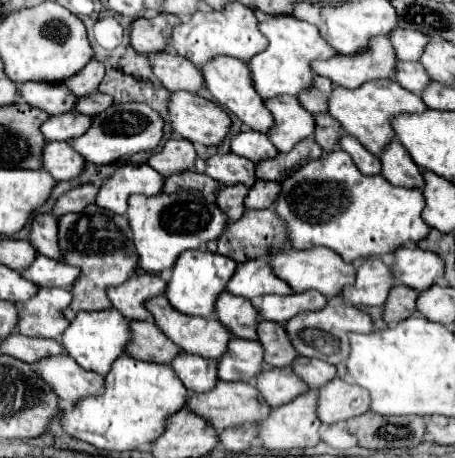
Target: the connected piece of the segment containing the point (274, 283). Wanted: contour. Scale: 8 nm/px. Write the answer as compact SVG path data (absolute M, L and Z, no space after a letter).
M267 257L245 261L237 267L235 275L227 283L227 291L251 301L257 301L263 295L275 293L275 295L291 295L293 289L279 279L269 265Z

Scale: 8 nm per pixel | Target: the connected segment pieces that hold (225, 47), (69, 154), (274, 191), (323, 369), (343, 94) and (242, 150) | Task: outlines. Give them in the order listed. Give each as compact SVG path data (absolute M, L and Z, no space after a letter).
M229 3L225 11L197 11L189 21L177 25L173 29L171 49L175 49L179 55L187 57L197 67L209 63L215 57L227 55L241 61L251 61L257 53L261 53L267 47L265 35L259 31L259 21L255 17L255 11L241 5L241 3Z
M49 141L43 149L43 169L57 181L77 179L85 169L85 159L65 141Z
M257 181L247 195L247 209L267 209L273 207L281 191L281 185L275 181Z
M299 357L293 363L293 371L299 373L299 377L311 387L319 389L331 379L337 377L337 367L331 363L323 363L321 359L309 359L309 357Z
M379 79L369 81L361 85L359 89L343 89L335 87L329 97L329 113L343 125L343 131L353 135L363 143L365 149L369 149L373 155L381 155L381 151L393 141L395 131L391 129L391 119L401 113L423 113L427 111L427 105L423 99L415 93L405 91L399 83Z
M245 129L245 131L241 131L239 135L233 137L231 151L235 155L251 159L253 163L259 163L259 161L265 161L265 159L271 159L271 157L279 155L279 151L269 141L267 133L249 131L249 129Z

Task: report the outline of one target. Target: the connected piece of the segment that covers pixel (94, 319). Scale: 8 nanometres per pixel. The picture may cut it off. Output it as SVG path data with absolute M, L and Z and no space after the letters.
M105 309L99 313L79 313L77 319L67 327L67 331L61 337L67 355L71 355L83 369L95 371L99 375L107 375L111 371L111 365L125 353L129 341L131 341L129 319L119 315L119 311L115 309Z

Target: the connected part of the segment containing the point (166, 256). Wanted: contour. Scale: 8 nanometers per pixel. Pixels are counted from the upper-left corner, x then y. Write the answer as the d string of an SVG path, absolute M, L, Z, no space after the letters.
M179 191L179 193L161 193L153 197L145 195L131 195L129 197L129 225L133 229L135 247L139 253L139 267L147 273L161 273L163 269L171 269L175 259L187 249L201 249L209 241L219 239L229 223L227 215L219 209L219 205L197 193Z

